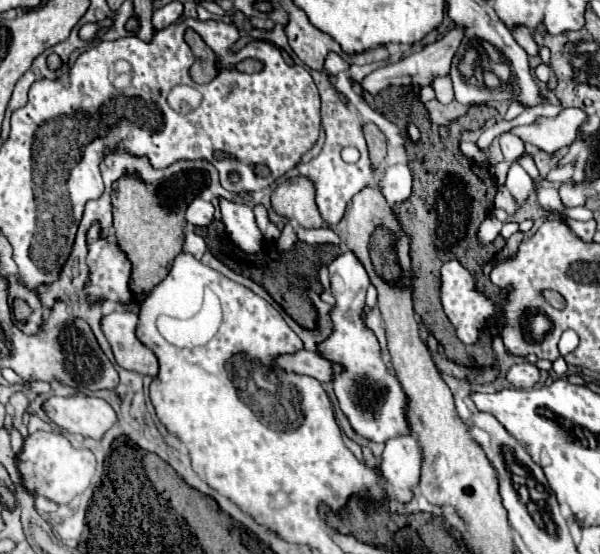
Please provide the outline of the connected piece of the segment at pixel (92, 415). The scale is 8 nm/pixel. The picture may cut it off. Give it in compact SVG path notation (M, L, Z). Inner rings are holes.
M50 396L42 404L42 410L62 430L96 440L116 422L112 406L94 396Z

